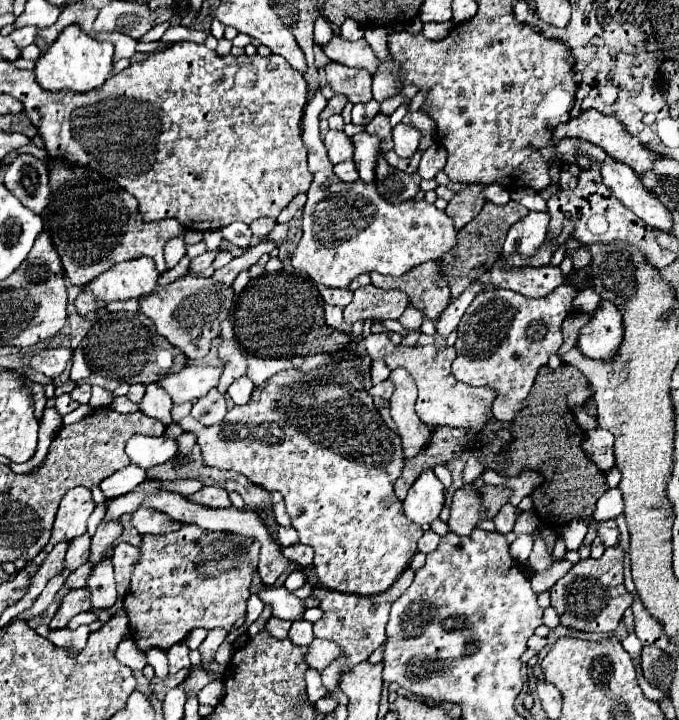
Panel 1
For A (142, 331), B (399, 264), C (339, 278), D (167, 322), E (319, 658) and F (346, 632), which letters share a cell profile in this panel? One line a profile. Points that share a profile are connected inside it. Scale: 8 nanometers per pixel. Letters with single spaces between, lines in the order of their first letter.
A
B C
D
E
F

